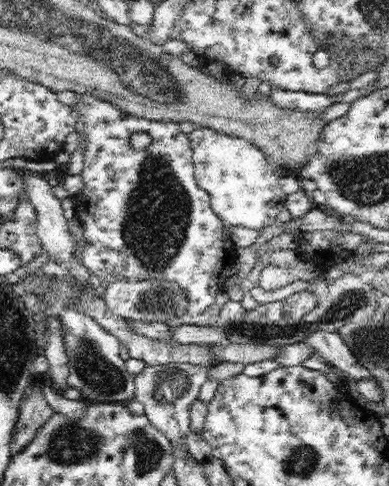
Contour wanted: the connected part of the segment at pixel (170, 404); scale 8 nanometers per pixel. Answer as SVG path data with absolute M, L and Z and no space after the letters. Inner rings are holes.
M162 363L157 365L145 365L135 374L135 397L144 405L145 416L171 442L185 442L185 436L189 431L190 404L198 398L200 387L209 377L209 365L204 363Z

